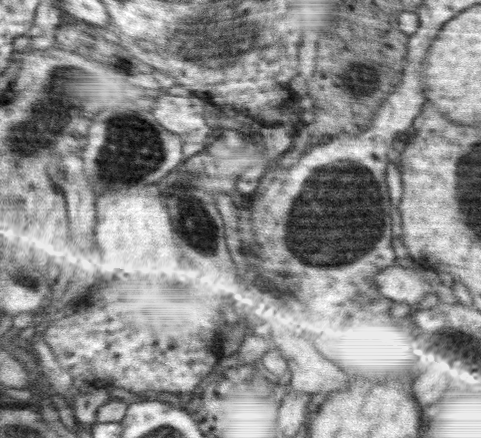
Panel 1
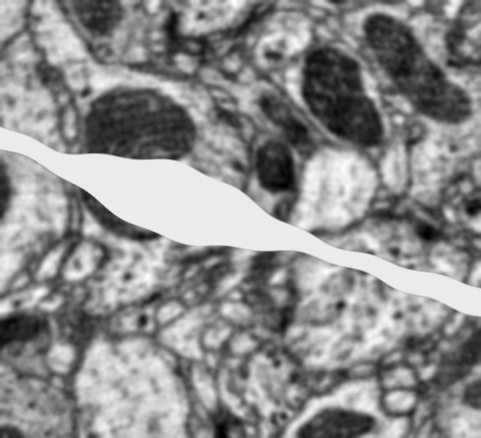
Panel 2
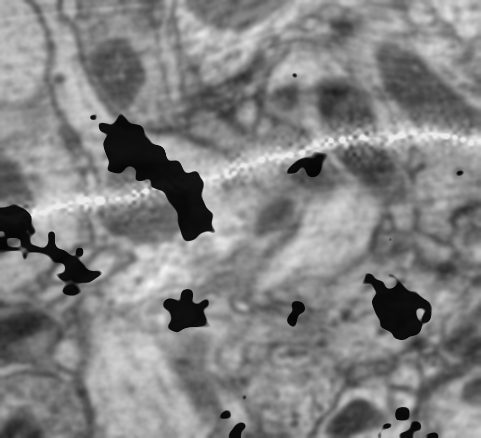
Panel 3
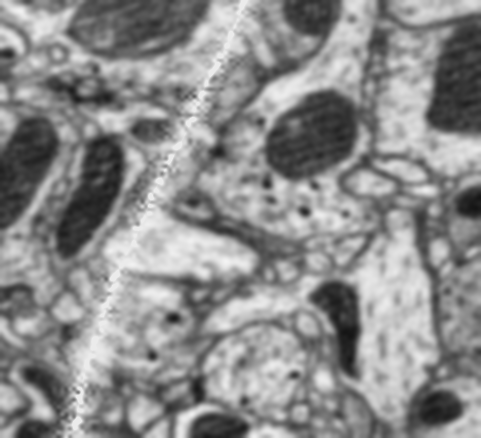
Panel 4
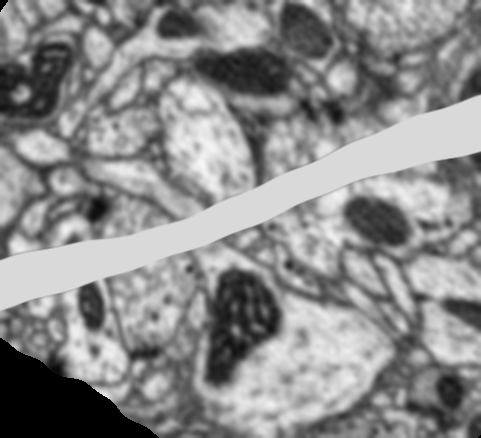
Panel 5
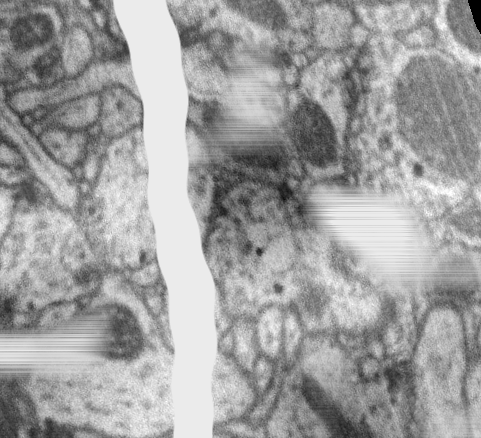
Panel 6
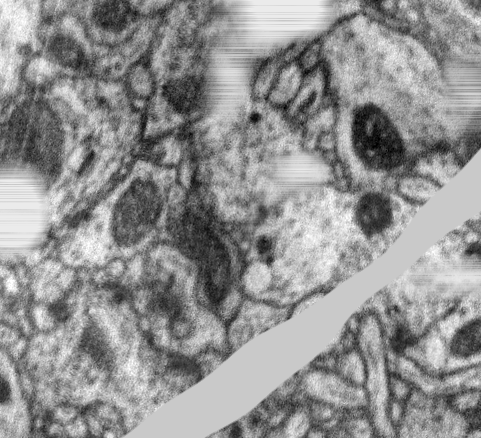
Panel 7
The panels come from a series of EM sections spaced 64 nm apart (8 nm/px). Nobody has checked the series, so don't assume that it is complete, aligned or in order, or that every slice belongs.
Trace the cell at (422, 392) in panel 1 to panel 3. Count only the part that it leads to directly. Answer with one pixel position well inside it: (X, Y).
(68, 352)

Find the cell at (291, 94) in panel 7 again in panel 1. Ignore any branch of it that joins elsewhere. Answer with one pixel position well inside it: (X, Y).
(402, 285)

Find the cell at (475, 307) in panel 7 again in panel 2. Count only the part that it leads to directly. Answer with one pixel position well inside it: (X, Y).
(338, 436)

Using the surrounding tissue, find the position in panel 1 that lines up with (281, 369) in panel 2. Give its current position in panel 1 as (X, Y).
(213, 388)

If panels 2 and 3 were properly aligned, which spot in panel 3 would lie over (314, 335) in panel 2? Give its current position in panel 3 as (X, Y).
(330, 341)

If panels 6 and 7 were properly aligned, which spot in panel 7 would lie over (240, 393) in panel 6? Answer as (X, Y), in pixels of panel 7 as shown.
(345, 40)

